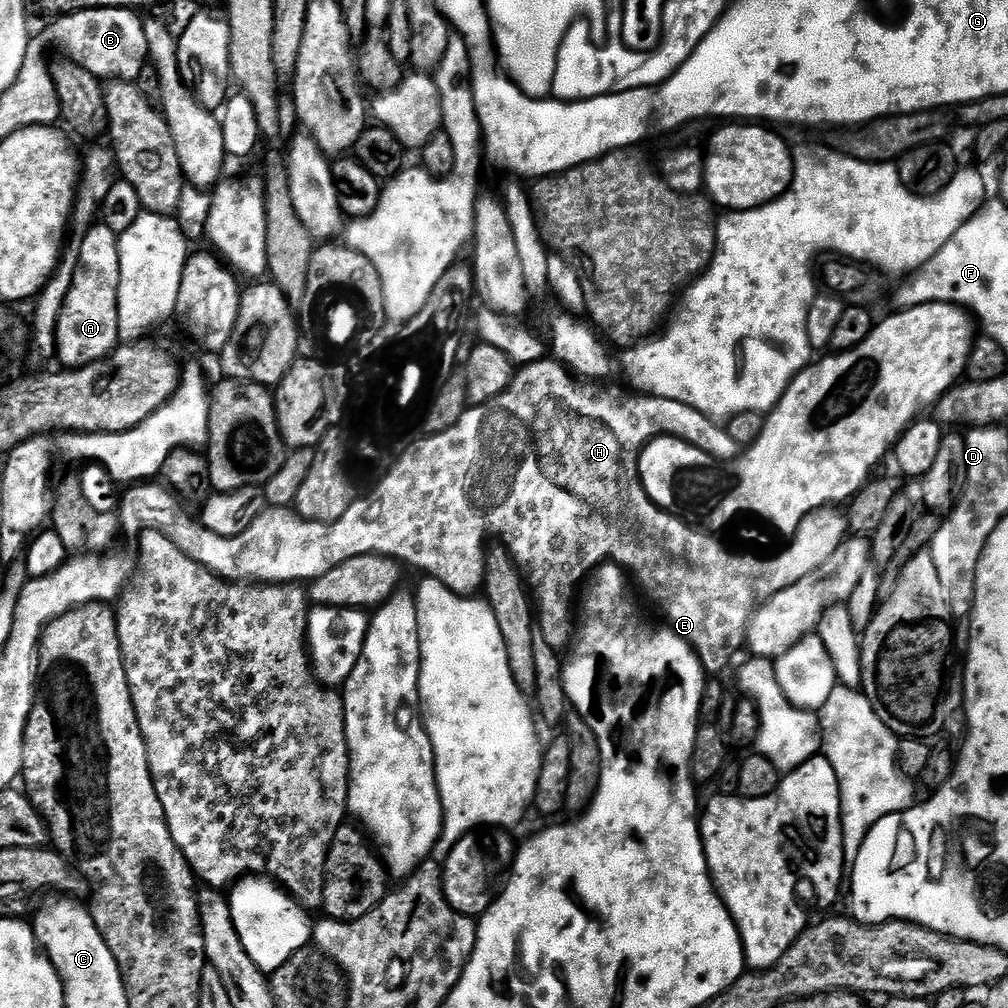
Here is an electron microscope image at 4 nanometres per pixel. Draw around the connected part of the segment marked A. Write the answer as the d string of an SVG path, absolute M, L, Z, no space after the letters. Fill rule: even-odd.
M102 222L88 229L79 241L76 279L56 323L56 356L65 369L77 369L102 360L118 344L119 242L118 234Z

